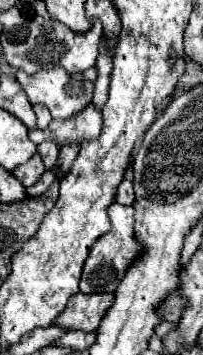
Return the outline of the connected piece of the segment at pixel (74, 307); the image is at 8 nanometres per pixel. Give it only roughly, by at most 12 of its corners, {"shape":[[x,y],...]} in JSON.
{"shape":[[77,293],[57,325],[95,331],[115,293]]}

